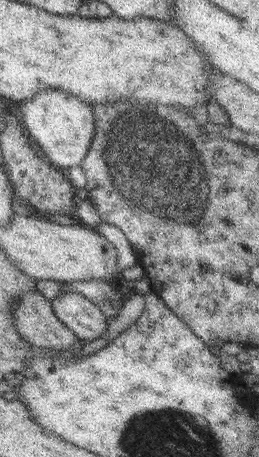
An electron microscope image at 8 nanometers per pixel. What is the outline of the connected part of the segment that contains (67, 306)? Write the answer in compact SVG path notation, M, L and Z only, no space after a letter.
M61 292L51 301L51 308L79 340L92 341L105 334L108 317L78 292Z

